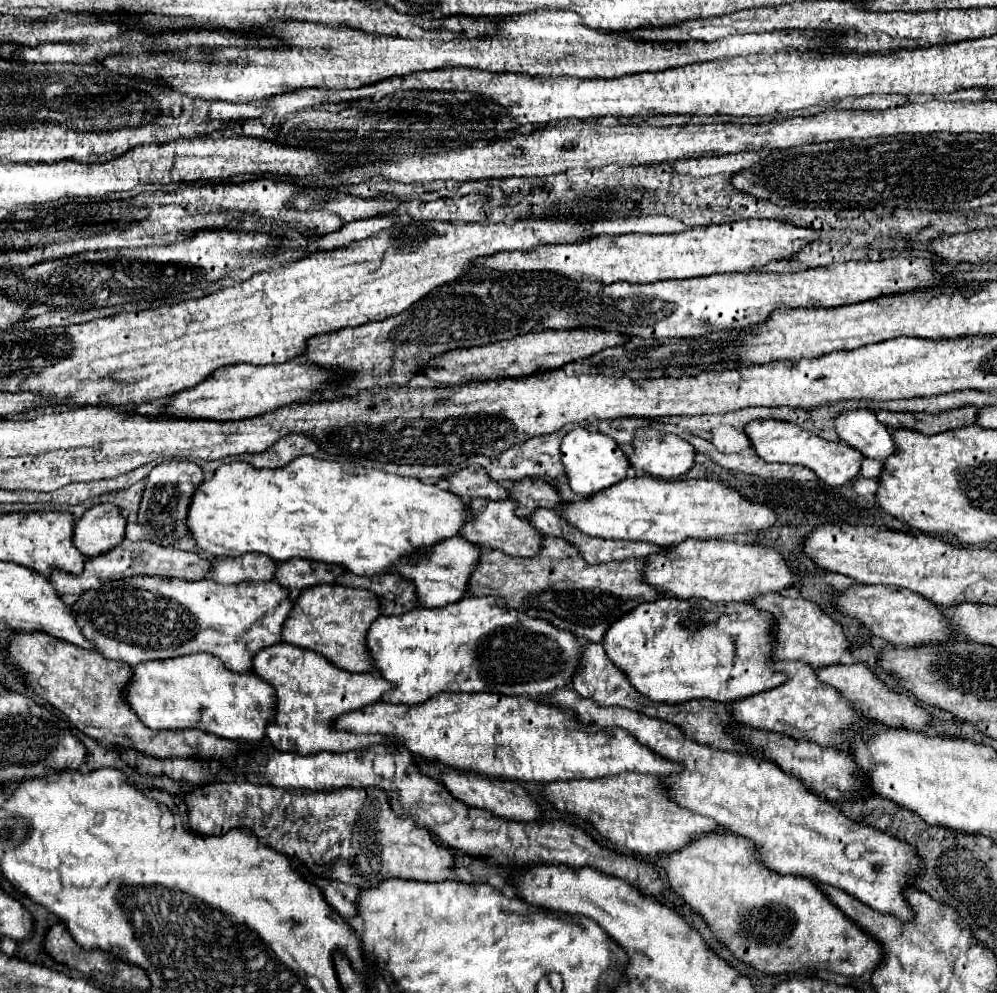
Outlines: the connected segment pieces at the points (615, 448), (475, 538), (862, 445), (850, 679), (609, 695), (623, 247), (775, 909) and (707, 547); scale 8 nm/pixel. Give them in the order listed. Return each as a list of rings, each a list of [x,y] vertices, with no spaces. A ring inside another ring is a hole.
[[[575,428],[571,430],[563,442],[561,442],[561,462],[565,466],[569,486],[573,492],[577,492],[583,498],[589,498],[605,488],[611,488],[613,484],[625,480],[629,458],[623,454],[619,444],[601,432],[589,432],[587,428]]]
[[[475,498],[469,502],[475,518],[467,522],[461,530],[461,536],[467,538],[469,542],[491,548],[491,550],[501,550],[511,556],[521,556],[521,558],[531,558],[537,556],[539,548],[543,548],[545,536],[533,528],[527,520],[515,516],[515,502],[509,500],[487,500],[487,498]]]
[[[849,410],[835,420],[837,434],[851,448],[859,450],[867,458],[887,460],[895,454],[895,442],[891,432],[879,424],[875,412],[871,410]]]
[[[865,664],[827,666],[827,668],[819,670],[819,678],[825,684],[837,688],[845,698],[849,698],[861,714],[865,714],[865,716],[869,716],[873,720],[879,720],[879,722],[883,722],[887,726],[927,732],[927,728],[931,724],[931,714],[927,710],[923,710],[919,704],[915,704],[907,694],[887,688],[887,684],[875,672],[871,672]]]
[[[587,644],[581,666],[573,678],[573,688],[579,696],[595,700],[599,706],[635,708],[635,688],[627,680],[627,674],[611,664],[603,644]]]
[[[737,220],[725,224],[709,224],[705,228],[691,228],[679,234],[655,236],[655,234],[627,234],[627,236],[589,236],[587,240],[579,240],[575,244],[553,244],[547,248],[533,248],[531,252],[499,252],[499,256],[487,256],[487,260],[479,260],[475,268],[499,270],[499,272],[559,272],[569,280],[581,282],[635,282],[635,284],[649,284],[659,280],[671,278],[697,278],[709,276],[719,272],[751,272],[761,270],[767,262],[779,260],[783,256],[791,256],[799,252],[807,242],[815,240],[817,234],[809,228],[799,228],[781,220]]]
[[[709,834],[701,836],[691,846],[681,852],[673,852],[667,858],[657,858],[657,866],[669,878],[671,888],[679,894],[679,898],[709,924],[711,932],[741,960],[749,962],[761,972],[767,974],[783,974],[795,972],[799,968],[819,968],[831,970],[845,976],[863,976],[871,974],[883,962],[883,948],[879,940],[867,934],[863,928],[847,918],[825,894],[823,890],[803,876],[779,876],[763,868],[763,860],[759,860],[759,852],[755,852],[755,860],[751,860],[751,844],[743,840],[743,836],[735,834]]]
[[[685,540],[683,544],[669,548],[669,552],[653,554],[651,558],[647,558],[647,562],[647,582],[661,588],[663,594],[677,596],[681,600],[697,596],[711,602],[751,602],[753,598],[793,588],[795,582],[793,572],[777,550],[769,546],[751,546],[741,542]]]

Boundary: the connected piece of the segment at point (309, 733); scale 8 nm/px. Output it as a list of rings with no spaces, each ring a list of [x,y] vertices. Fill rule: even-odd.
[[[287,642],[263,648],[255,656],[253,666],[255,672],[277,692],[277,714],[275,722],[267,726],[267,736],[279,752],[299,752],[301,756],[307,756],[323,750],[351,752],[383,742],[395,742],[393,738],[379,734],[355,734],[335,728],[335,720],[339,716],[383,702],[383,696],[393,690],[393,684],[389,684],[379,672],[353,674],[335,668],[335,664],[331,664],[325,656],[319,656],[319,652],[303,650]]]

